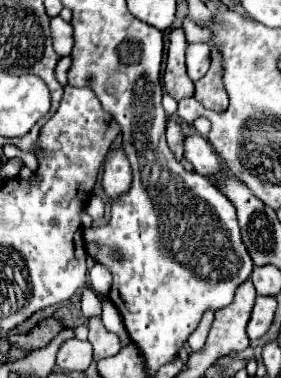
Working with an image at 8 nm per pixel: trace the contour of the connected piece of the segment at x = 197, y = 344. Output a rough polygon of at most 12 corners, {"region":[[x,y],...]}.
{"region":[[206,310],[200,326],[192,332],[187,344],[200,352],[206,344],[214,312]]}

